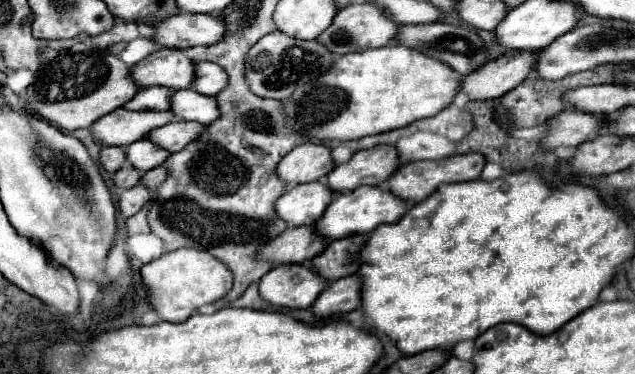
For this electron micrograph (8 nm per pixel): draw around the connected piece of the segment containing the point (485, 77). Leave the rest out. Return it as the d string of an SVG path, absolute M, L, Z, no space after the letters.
M506 53L496 61L488 61L462 77L460 91L466 93L470 101L498 99L534 71L534 57L536 55Z

